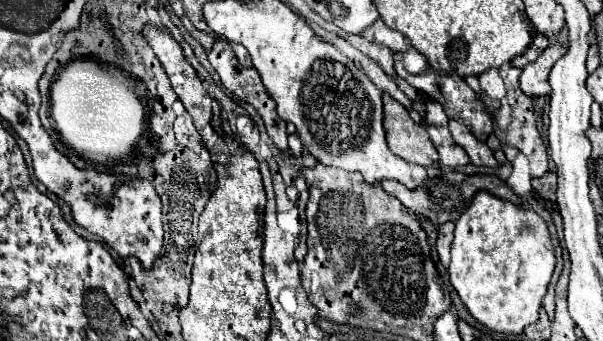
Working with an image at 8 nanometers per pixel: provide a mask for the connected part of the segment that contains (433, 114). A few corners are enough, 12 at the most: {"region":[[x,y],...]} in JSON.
{"region":[[428,101],[424,119],[428,125],[448,125],[444,109]]}

